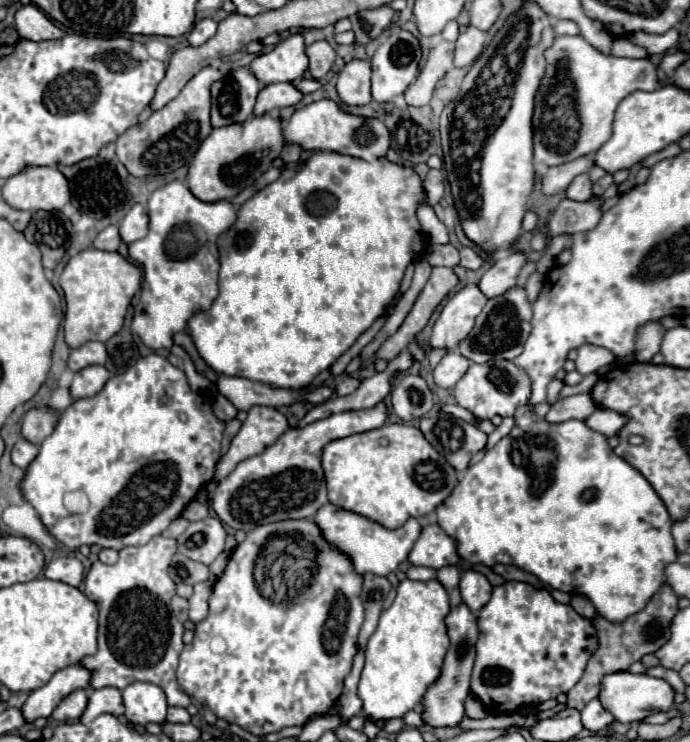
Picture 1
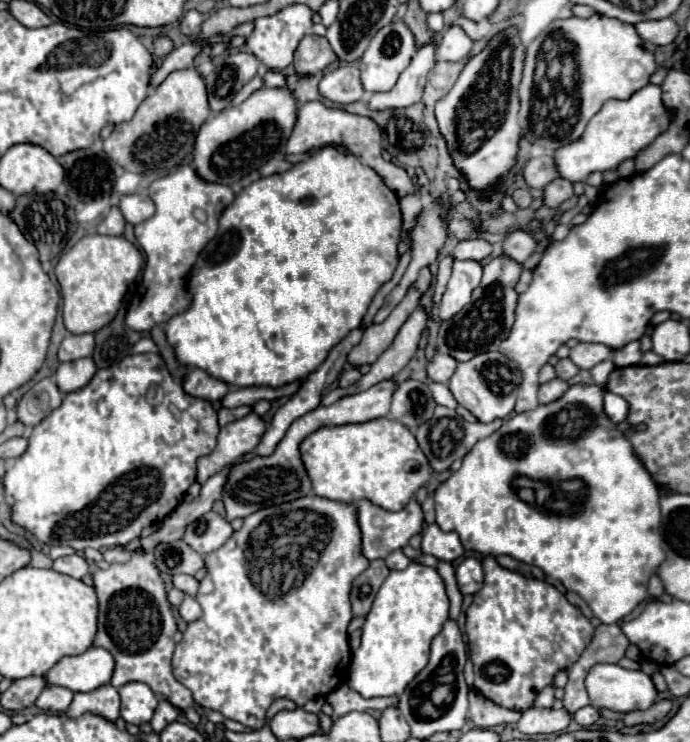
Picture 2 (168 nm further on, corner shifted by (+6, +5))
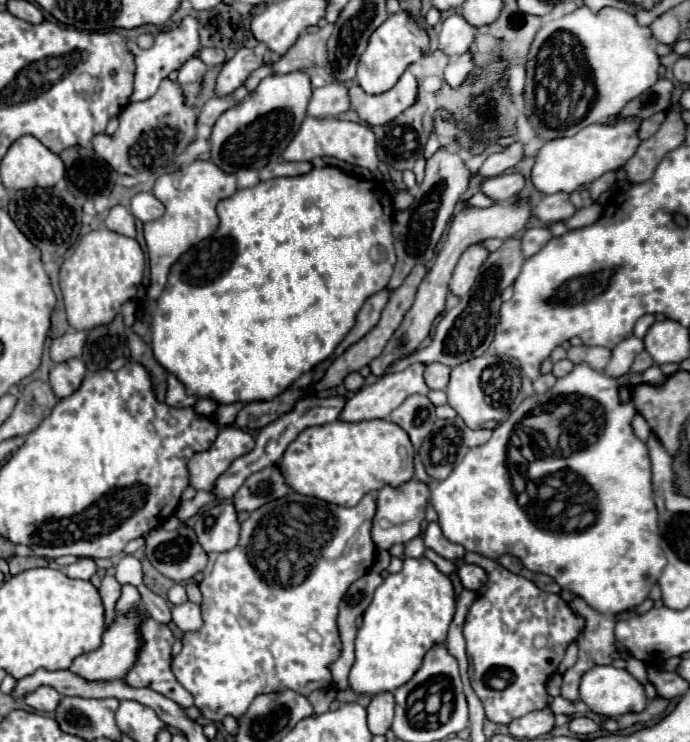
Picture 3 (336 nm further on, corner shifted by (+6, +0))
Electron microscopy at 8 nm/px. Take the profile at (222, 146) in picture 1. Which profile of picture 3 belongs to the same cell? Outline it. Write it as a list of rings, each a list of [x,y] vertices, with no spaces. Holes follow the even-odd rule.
[[[291,71],[285,75],[273,73],[265,77],[255,91],[251,91],[243,101],[235,103],[231,109],[227,109],[215,123],[213,133],[211,133],[211,161],[221,167],[227,173],[237,173],[243,167],[265,167],[269,159],[279,159],[281,153],[285,151],[285,145],[295,137],[297,129],[301,127],[301,121],[305,119],[307,103],[311,99],[311,77],[307,71]]]

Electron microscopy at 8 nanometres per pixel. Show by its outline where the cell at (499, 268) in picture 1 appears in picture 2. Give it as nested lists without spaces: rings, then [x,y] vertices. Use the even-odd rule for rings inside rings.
[[[517,230],[517,232],[507,234],[501,254],[519,262],[519,264],[523,264],[535,252],[535,248],[537,248],[537,240],[529,232]]]

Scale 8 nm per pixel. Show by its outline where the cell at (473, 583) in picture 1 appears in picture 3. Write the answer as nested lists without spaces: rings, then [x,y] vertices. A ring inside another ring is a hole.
[[[463,563],[459,567],[457,575],[459,575],[463,587],[465,589],[473,589],[473,591],[479,591],[485,585],[485,581],[487,581],[487,573],[479,565],[467,565],[467,563]]]

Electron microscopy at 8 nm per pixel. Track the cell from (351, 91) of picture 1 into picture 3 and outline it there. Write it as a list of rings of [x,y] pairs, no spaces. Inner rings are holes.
[[[329,83],[321,89],[313,89],[313,97],[309,101],[307,115],[325,119],[325,117],[337,117],[345,113],[351,107],[347,87],[341,83]]]

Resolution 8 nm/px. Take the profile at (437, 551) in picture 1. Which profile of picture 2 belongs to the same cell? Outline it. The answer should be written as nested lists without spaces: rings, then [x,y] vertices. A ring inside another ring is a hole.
[[[437,524],[425,526],[421,534],[421,552],[431,554],[439,560],[453,562],[463,554],[461,540],[455,532],[443,532]]]

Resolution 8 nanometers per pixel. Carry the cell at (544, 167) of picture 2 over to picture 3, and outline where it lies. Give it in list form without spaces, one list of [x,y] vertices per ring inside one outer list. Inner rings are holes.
[[[505,173],[505,175],[483,179],[479,189],[483,195],[493,199],[495,203],[501,203],[501,201],[507,201],[509,197],[517,195],[523,189],[523,183],[525,181],[519,173]]]

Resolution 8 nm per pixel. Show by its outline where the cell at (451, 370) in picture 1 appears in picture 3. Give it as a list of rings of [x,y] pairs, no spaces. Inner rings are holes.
[[[431,363],[425,371],[425,383],[429,389],[445,389],[449,383],[451,369],[441,363]]]

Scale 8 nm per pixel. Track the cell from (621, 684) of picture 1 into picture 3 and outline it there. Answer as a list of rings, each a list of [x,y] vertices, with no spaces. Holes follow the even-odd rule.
[[[595,665],[595,667],[591,667],[581,679],[579,699],[593,713],[613,717],[613,719],[617,719],[619,715],[625,715],[625,713],[639,713],[647,705],[643,685],[635,677],[631,677],[625,669],[617,669],[613,665]]]

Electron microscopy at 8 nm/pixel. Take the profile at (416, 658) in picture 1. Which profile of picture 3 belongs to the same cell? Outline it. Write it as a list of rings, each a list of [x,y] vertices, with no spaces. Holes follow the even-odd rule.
[[[407,557],[399,573],[389,575],[375,591],[371,605],[363,613],[363,623],[355,637],[355,663],[349,673],[349,685],[353,691],[363,695],[395,691],[405,685],[409,677],[421,667],[421,657],[439,643],[445,643],[449,623],[455,615],[455,591],[447,575],[443,575],[435,563],[427,557]]]

